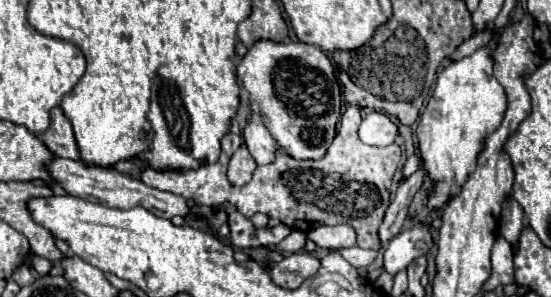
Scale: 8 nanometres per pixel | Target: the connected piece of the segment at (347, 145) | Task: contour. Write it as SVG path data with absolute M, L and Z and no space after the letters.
M350 104L340 118L334 142L322 160L294 160L280 150L276 154L276 162L258 166L254 172L254 180L240 188L232 186L226 175L230 158L242 141L241 136L236 134L226 134L222 138L222 154L216 164L204 164L198 170L156 172L152 168L142 168L138 160L118 162L114 168L134 178L140 178L152 188L192 198L200 206L216 206L228 202L236 206L246 218L262 212L268 218L278 218L288 228L296 228L302 232L322 224L352 224L358 232L360 242L360 238L378 238L378 226L390 204L392 178L400 164L398 144L392 144L388 148L372 148L360 142L360 120L362 108Z

